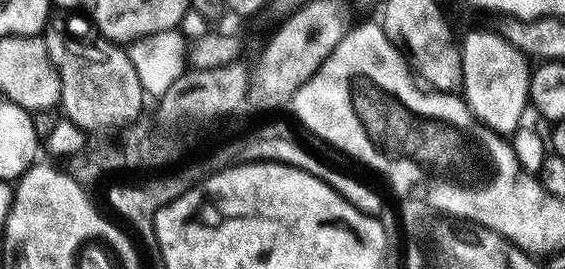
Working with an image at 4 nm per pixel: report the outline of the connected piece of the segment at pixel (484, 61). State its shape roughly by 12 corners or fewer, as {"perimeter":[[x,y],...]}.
{"perimeter":[[500,32],[459,45],[464,104],[512,135],[529,100],[530,58]]}

